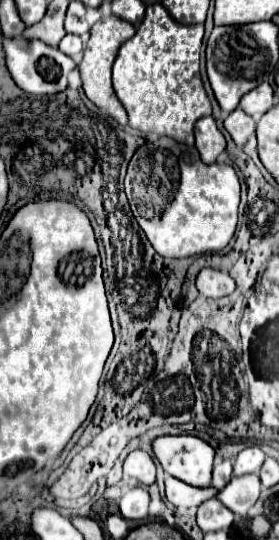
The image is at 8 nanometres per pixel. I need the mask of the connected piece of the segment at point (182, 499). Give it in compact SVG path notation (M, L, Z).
M176 477L166 479L166 499L176 507L198 507L202 501L212 499L218 493L216 487L192 487Z

